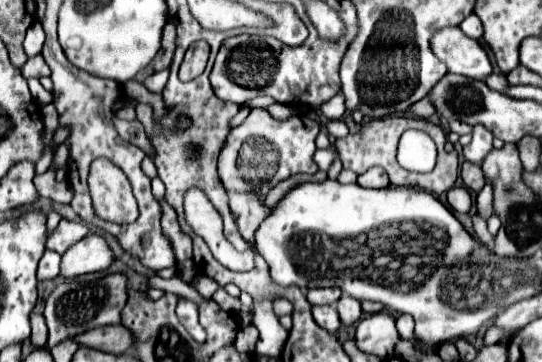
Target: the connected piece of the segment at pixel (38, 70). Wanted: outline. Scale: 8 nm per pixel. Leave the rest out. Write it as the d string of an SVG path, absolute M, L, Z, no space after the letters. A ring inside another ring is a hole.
M38 54L38 56L34 56L34 58L28 58L26 64L24 64L20 70L22 70L24 78L32 78L32 76L36 76L36 78L50 76L50 68L48 68L48 64L44 62L42 54Z

